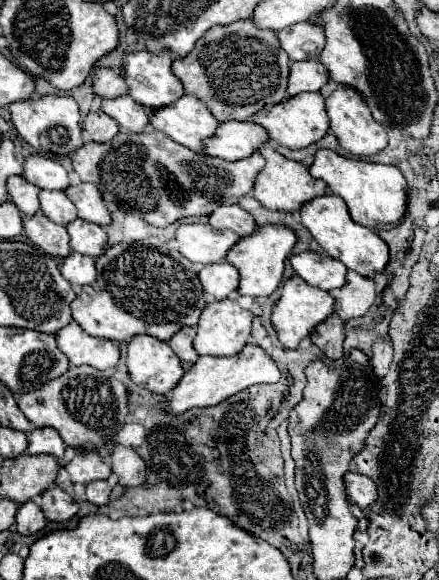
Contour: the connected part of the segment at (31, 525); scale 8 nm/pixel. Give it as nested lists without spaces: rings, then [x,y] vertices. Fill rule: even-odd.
[[[27,501],[17,511],[17,531],[21,535],[35,535],[45,529],[45,517],[35,501]]]

